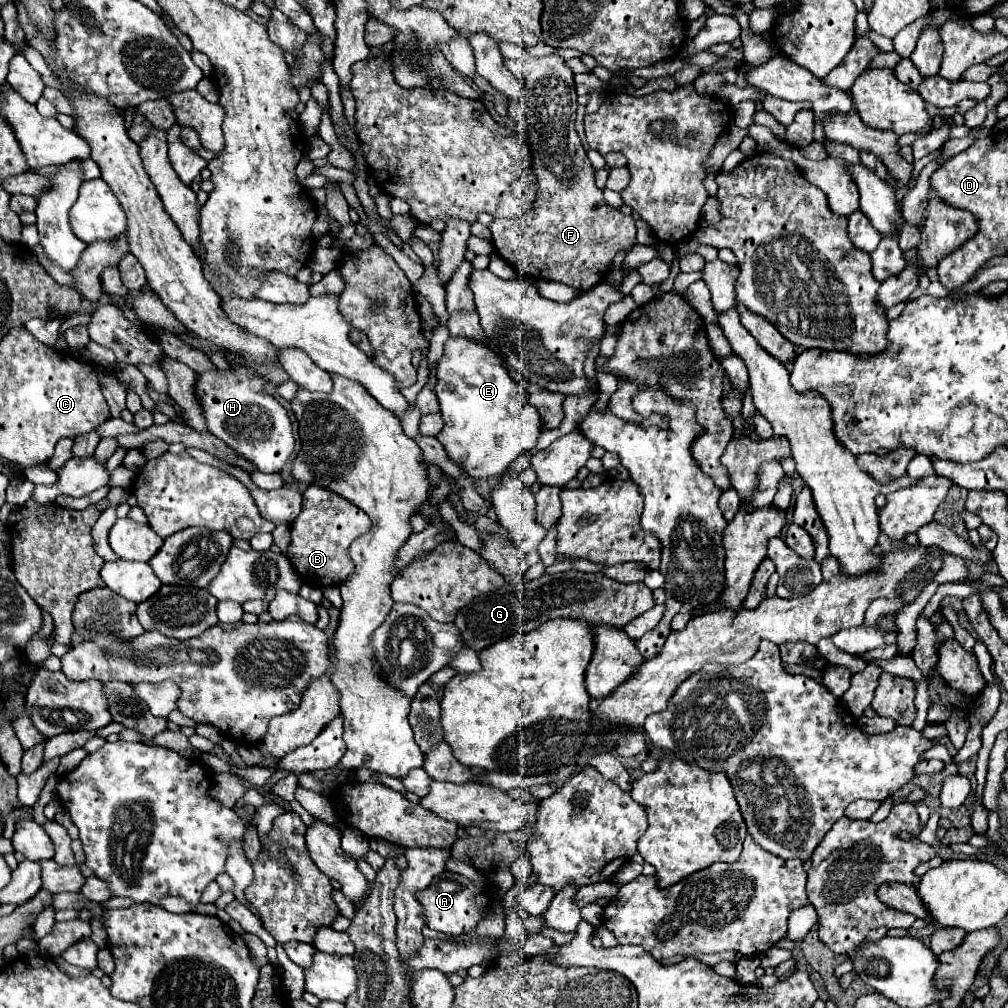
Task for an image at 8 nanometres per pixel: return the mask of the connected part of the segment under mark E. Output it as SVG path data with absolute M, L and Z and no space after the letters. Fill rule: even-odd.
M448 338L444 346L444 356L440 358L436 374L438 374L436 396L438 396L440 414L444 420L444 428L440 430L436 438L444 446L448 458L464 470L464 476L474 480L502 476L518 454L536 446L536 440L542 432L538 410L534 410L526 394L518 390L518 384L510 376L510 370L504 366L498 352L470 338Z

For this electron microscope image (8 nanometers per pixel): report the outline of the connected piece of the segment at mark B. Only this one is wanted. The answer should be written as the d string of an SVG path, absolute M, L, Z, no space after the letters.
M308 486L308 490L302 494L302 512L290 524L292 542L288 546L288 558L304 584L316 588L338 586L342 584L342 580L348 578L350 570L354 568L350 566L346 548L368 528L370 518L366 518L366 514L358 510L352 502L346 502L326 488Z

